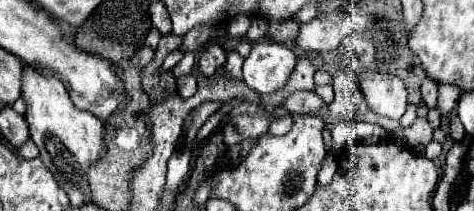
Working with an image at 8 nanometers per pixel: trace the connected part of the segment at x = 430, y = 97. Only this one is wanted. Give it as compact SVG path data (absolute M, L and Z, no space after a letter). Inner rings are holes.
M427 78L421 86L421 94L423 94L423 100L429 108L435 108L437 104L437 82L433 82L431 78Z

